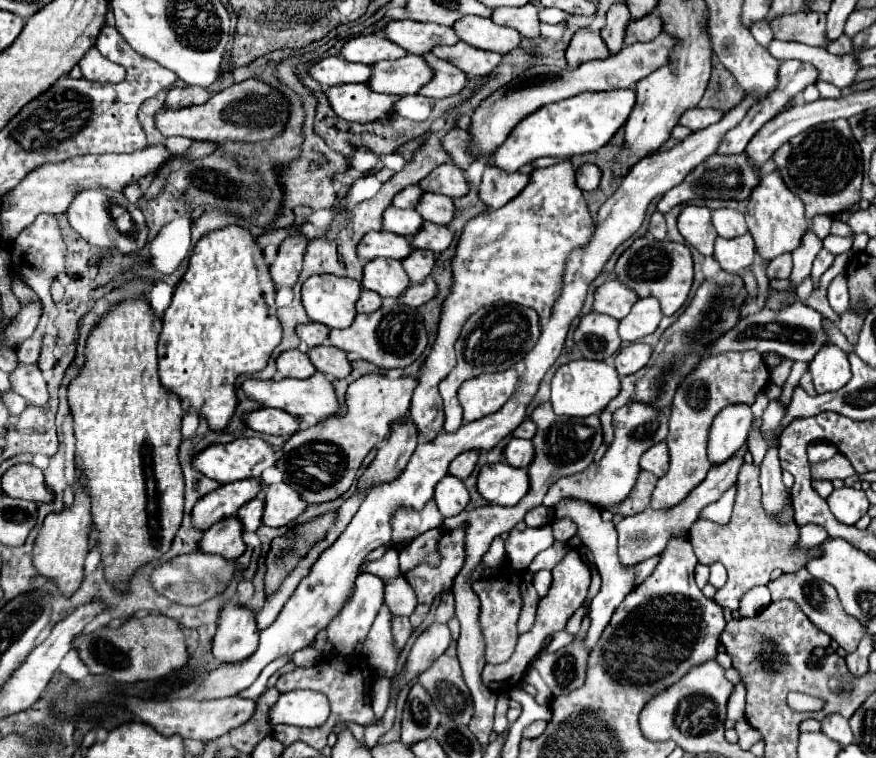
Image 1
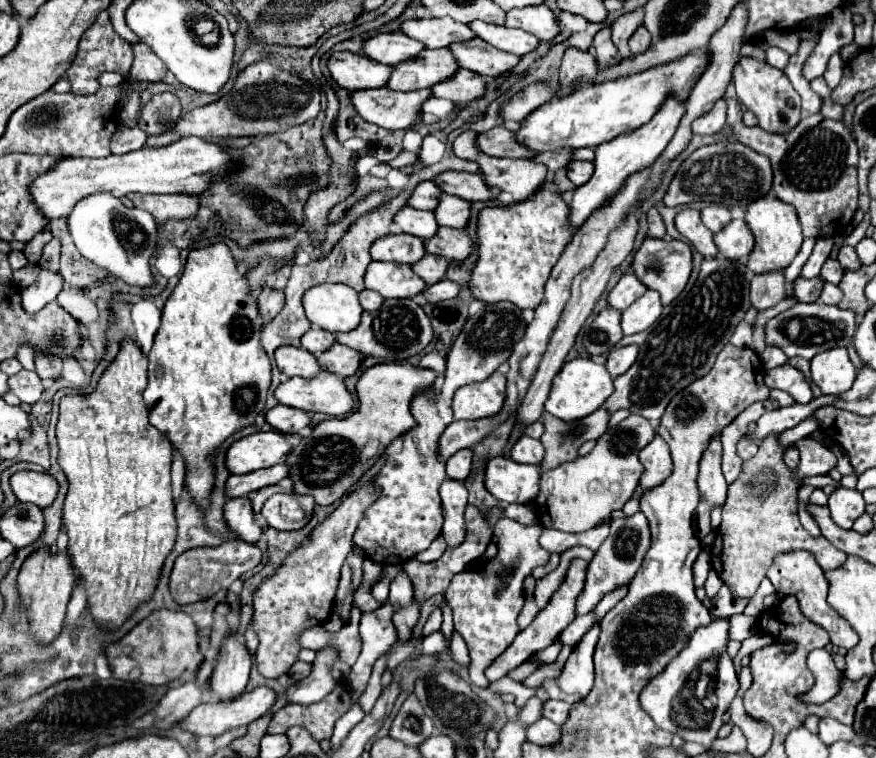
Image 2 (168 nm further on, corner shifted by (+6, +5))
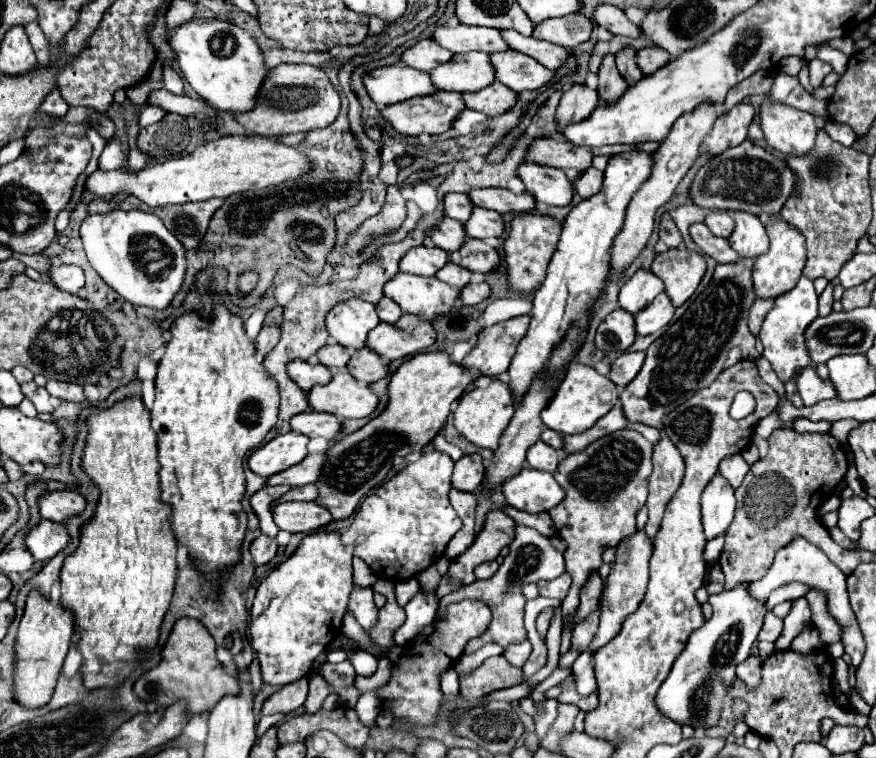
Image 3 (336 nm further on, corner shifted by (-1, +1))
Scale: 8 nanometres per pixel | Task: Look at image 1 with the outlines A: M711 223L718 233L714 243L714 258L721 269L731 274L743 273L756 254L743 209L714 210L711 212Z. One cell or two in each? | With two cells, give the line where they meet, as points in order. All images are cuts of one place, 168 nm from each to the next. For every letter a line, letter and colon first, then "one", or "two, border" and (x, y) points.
A: two, border (747, 234), (743, 233), (732, 238), (718, 236)

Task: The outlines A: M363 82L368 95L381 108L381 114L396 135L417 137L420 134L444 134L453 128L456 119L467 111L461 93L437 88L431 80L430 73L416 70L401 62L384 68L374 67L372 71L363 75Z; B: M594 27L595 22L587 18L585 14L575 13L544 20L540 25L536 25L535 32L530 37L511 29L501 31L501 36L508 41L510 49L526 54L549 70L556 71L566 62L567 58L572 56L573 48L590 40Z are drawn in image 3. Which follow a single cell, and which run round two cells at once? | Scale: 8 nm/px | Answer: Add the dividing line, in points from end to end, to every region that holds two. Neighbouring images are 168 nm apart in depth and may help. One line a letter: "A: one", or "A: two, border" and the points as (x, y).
A: two, border (442, 90), (436, 94), (417, 96), (406, 99), (403, 102), (392, 103), (381, 109)
B: two, border (532, 36), (552, 43), (571, 49)

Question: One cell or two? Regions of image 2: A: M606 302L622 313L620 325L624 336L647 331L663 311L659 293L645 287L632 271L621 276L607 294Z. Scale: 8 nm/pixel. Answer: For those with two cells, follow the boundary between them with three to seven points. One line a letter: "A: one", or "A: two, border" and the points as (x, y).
A: two, border (648, 289), (634, 301), (621, 312)

